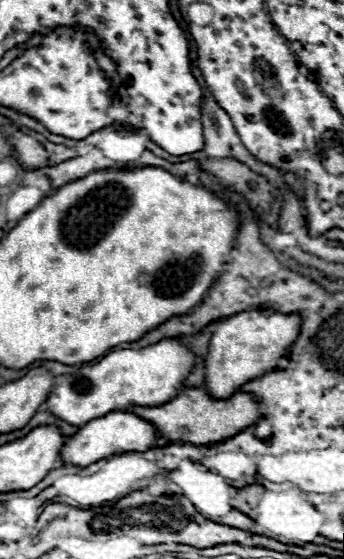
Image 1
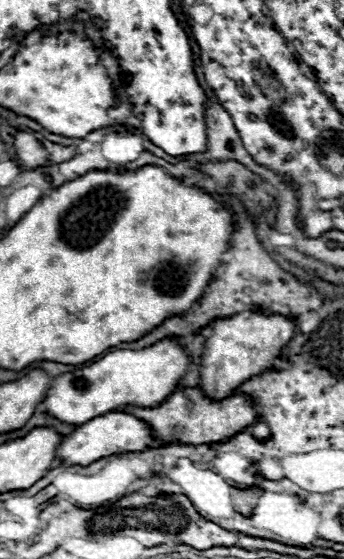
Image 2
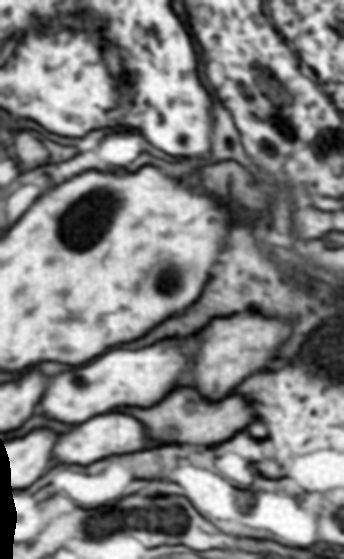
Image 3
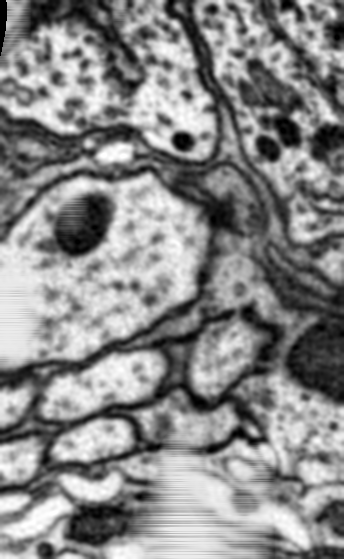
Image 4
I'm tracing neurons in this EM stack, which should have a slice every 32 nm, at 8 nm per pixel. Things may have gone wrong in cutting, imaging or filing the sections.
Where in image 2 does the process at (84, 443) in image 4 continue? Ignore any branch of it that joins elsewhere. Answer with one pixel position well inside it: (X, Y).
(115, 433)

